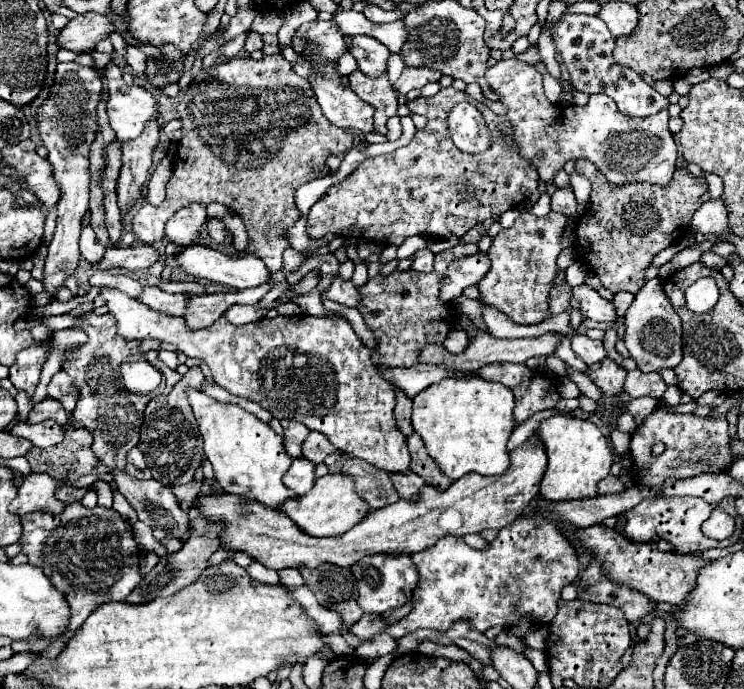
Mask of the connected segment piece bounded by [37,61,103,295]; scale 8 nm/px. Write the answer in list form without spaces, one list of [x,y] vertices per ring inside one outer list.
[[[75,61],[71,63],[59,63],[57,65],[57,73],[55,73],[55,85],[51,87],[51,97],[43,103],[41,111],[39,111],[39,137],[43,141],[43,145],[49,149],[49,163],[53,165],[53,173],[57,183],[61,185],[61,201],[57,205],[57,229],[55,229],[55,237],[49,243],[49,255],[45,261],[45,277],[43,277],[43,285],[47,293],[55,293],[69,275],[75,273],[81,253],[77,247],[77,235],[81,233],[81,219],[87,213],[87,205],[89,205],[89,147],[95,139],[97,133],[97,103],[101,97],[101,77],[97,69],[91,67],[83,67]]]

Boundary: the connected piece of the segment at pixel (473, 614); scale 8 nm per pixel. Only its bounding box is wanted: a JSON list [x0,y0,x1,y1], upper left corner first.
[351,517,579,641]

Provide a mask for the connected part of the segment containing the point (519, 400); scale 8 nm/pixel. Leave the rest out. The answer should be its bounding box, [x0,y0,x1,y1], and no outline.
[477,363,559,423]

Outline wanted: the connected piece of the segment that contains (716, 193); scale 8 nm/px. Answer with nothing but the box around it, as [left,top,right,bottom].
[703,173,723,199]

